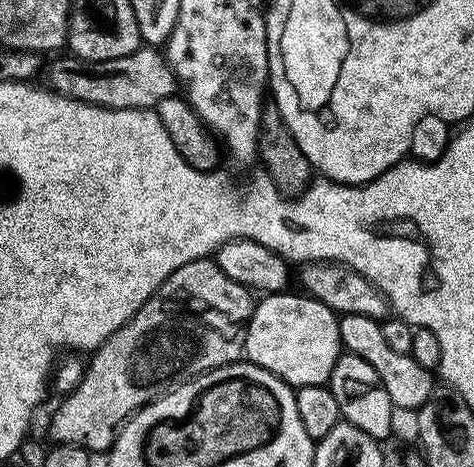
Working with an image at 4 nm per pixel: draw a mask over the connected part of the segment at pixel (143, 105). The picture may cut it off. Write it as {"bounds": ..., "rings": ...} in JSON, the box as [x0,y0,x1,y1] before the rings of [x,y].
{"bounds":[49,47,176,109],"rings":[[[139,47],[132,55],[107,61],[81,61],[79,57],[65,55],[59,61],[49,62],[49,88],[54,92],[84,103],[109,109],[154,109],[165,97],[176,90],[174,73],[165,56],[157,48]]]}

